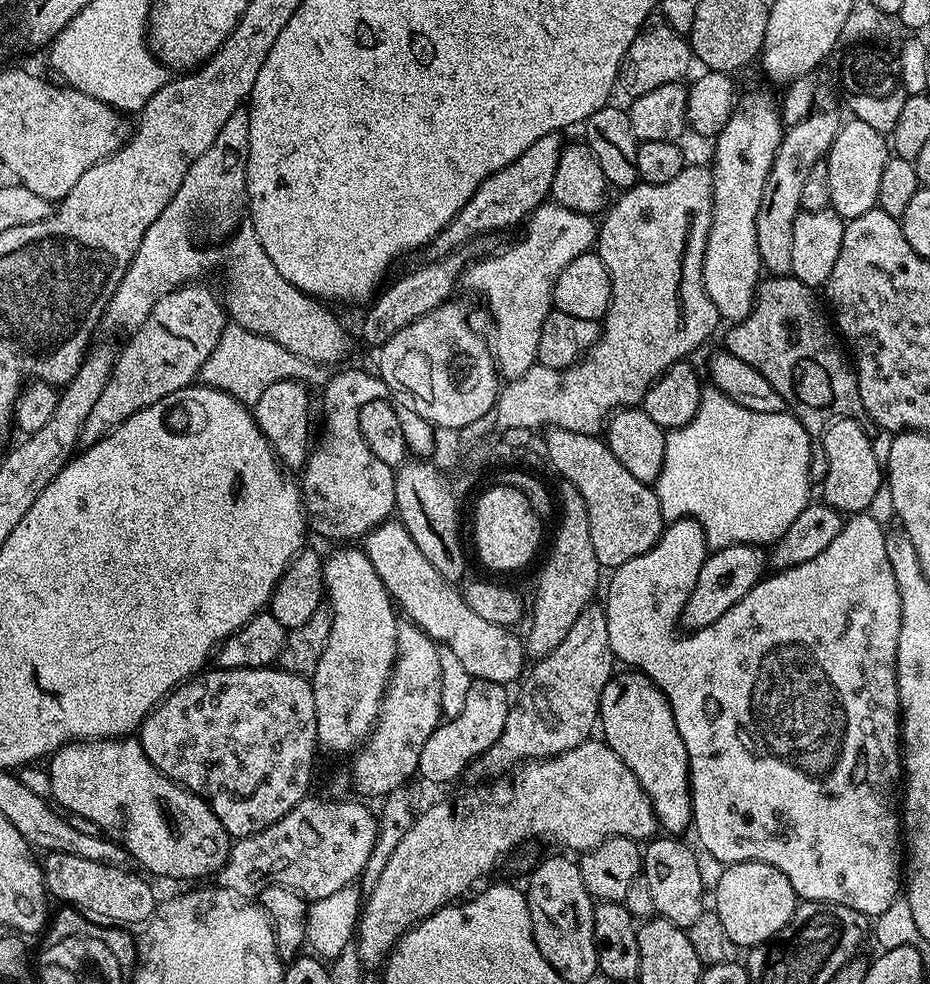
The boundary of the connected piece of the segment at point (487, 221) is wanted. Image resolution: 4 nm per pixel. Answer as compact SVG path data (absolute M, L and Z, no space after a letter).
M551 132L538 138L538 142L534 142L534 146L528 147L523 154L518 154L510 166L502 166L502 170L482 181L470 202L466 202L466 206L462 206L462 210L458 210L458 214L454 214L454 218L426 245L427 259L441 260L443 256L461 251L465 247L463 244L470 243L483 232L500 232L503 228L527 221L532 211L549 199L554 170L558 170L558 158L566 143L565 137L562 137L560 132Z

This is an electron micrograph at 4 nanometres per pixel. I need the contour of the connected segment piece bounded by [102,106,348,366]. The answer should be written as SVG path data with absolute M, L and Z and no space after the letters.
M241 106L230 114L230 118L226 118L222 130L218 130L218 138L210 142L210 150L206 150L206 154L202 154L192 163L186 178L182 178L182 186L178 186L166 210L162 210L162 214L154 218L150 230L146 230L122 282L118 282L114 294L108 299L102 328L108 332L124 332L123 334L137 332L146 322L150 310L154 310L158 298L203 277L200 275L211 268L228 268L228 293L223 293L222 300L233 325L273 340L292 354L300 355L310 362L336 366L334 364L348 356L347 330L340 325L339 318L328 309L331 307L286 282L286 278L278 274L278 266L274 266L270 254L262 250L262 242L258 242L252 217L248 214L246 174L249 150L250 118L247 107Z

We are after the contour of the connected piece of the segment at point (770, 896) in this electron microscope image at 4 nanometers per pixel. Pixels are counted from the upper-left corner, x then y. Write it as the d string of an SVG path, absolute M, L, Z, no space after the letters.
M742 862L729 864L716 880L716 905L714 911L722 918L722 927L736 943L737 949L751 950L758 944L773 940L788 925L798 903L790 878L773 864Z

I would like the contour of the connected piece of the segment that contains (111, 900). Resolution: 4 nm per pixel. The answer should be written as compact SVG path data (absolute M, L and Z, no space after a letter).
M49 852L43 857L44 886L49 897L56 896L64 906L71 906L88 923L115 926L133 926L141 920L150 918L156 909L158 896L143 880L143 875L135 876L124 866L90 862L90 858L74 858L74 854Z

